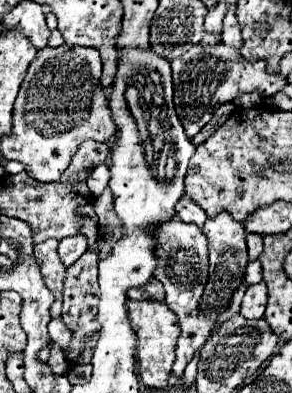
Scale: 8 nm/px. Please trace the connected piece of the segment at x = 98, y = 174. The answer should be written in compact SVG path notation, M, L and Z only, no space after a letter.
M101 163L101 165L97 165L95 169L93 169L93 173L89 175L89 179L87 179L87 187L91 189L91 195L93 197L99 197L101 193L103 193L103 189L107 187L107 183L109 183L109 167L105 165L105 163Z

